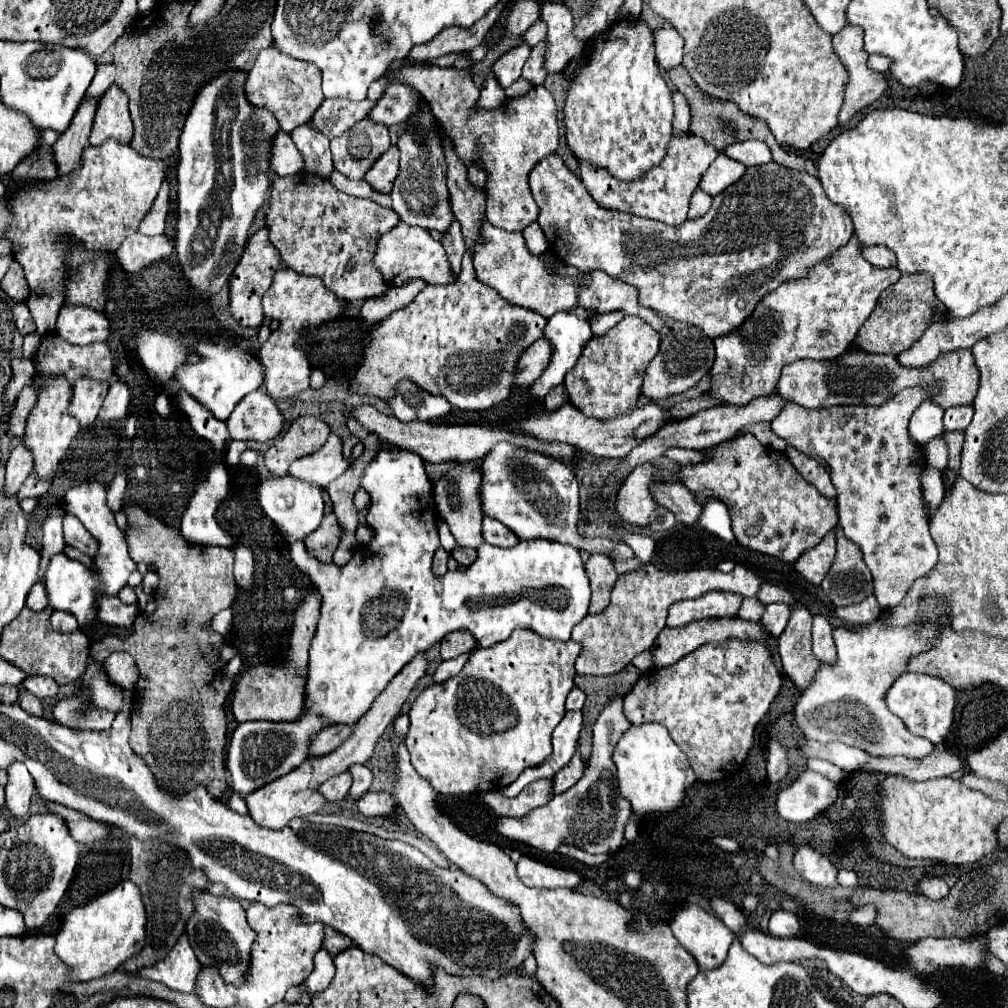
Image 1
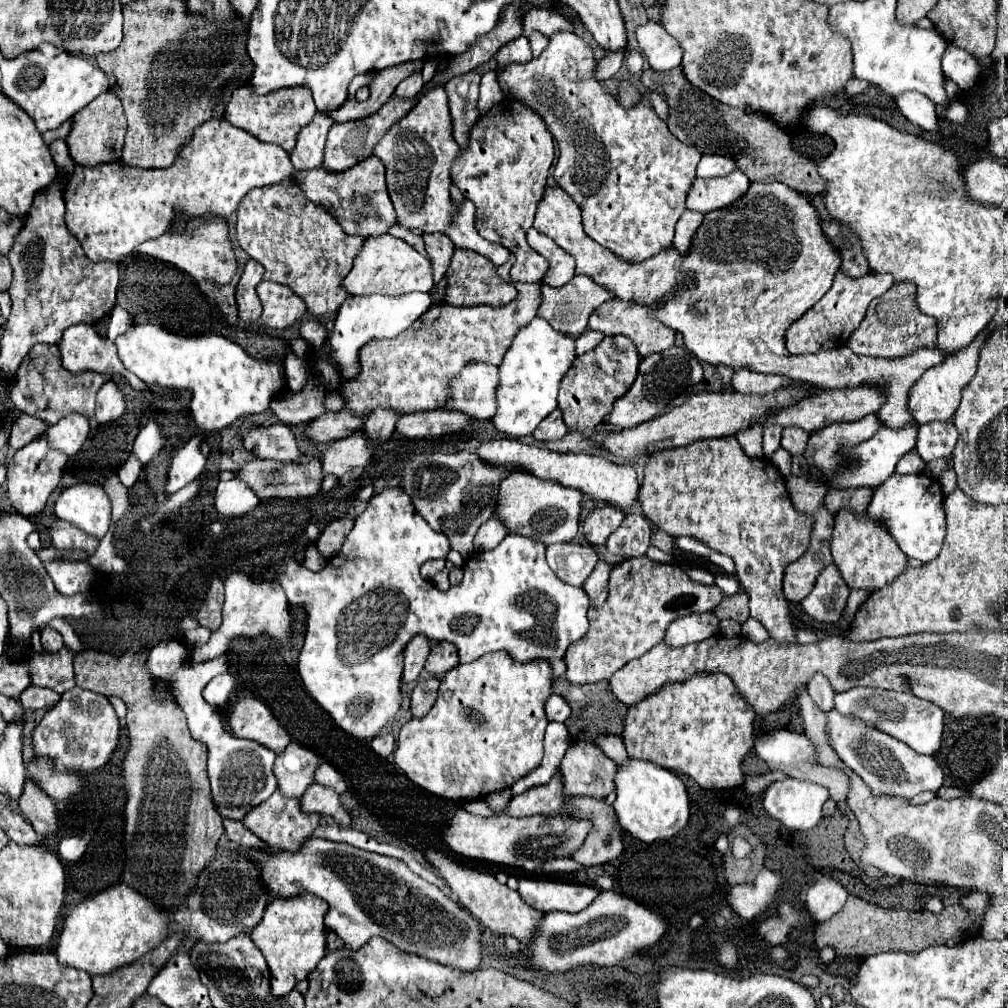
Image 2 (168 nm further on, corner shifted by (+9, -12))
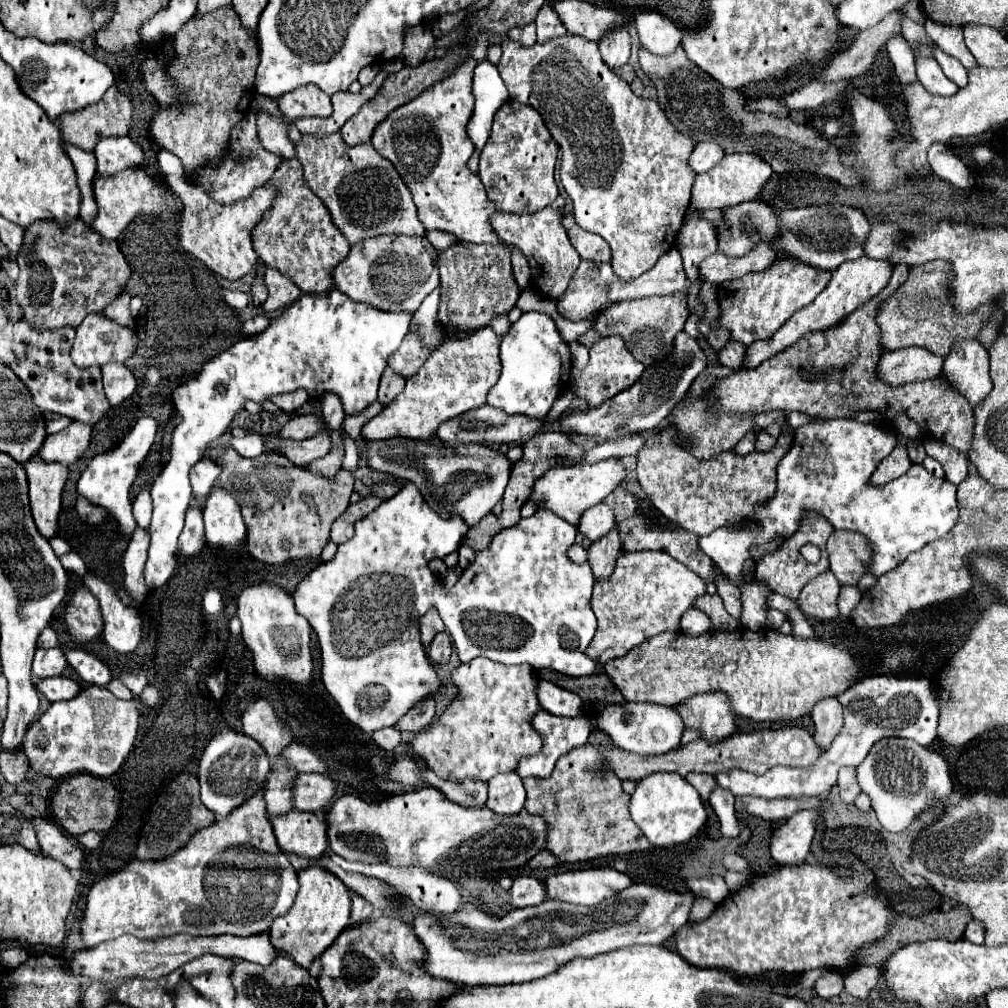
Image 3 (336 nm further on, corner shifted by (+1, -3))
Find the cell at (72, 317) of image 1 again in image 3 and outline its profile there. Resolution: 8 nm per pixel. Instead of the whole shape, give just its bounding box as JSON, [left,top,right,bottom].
[72,313,136,367]

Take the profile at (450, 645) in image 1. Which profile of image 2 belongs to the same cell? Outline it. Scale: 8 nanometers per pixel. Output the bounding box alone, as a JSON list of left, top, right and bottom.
[426,642,458,676]

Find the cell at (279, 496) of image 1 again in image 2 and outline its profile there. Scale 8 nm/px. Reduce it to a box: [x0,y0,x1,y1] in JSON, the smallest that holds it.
[214,478,262,516]

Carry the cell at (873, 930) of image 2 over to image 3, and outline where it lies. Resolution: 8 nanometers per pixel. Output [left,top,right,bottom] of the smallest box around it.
[856,905,972,967]

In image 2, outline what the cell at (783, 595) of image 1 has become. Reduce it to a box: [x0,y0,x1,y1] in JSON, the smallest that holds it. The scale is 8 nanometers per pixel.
[714,592,750,622]

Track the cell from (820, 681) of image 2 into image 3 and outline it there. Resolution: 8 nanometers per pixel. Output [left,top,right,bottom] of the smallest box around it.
[812,697,844,751]

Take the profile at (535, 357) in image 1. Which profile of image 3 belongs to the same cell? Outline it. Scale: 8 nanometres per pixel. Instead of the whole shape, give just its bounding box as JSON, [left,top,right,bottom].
[360,327,502,441]

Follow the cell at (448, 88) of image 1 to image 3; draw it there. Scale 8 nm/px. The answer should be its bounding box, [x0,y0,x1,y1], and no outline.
[480,101,558,213]

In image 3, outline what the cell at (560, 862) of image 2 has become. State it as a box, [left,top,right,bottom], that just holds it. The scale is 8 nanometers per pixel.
[528,851,558,869]

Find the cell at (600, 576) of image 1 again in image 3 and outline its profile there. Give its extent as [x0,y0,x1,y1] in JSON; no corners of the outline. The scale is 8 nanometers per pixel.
[588,527,622,577]

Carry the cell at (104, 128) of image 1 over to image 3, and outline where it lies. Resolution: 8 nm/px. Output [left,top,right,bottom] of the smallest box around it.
[58,85,132,151]

